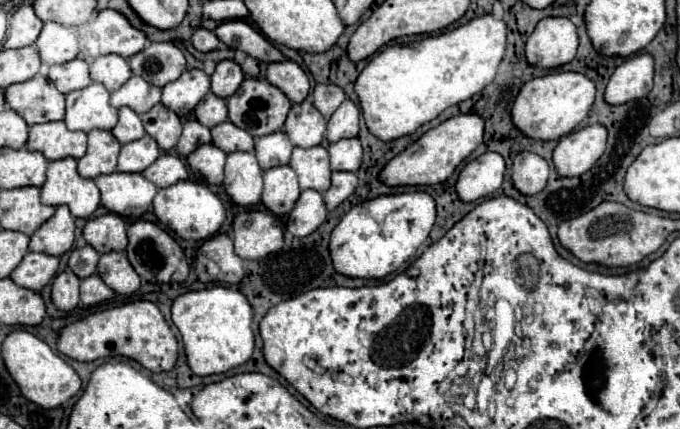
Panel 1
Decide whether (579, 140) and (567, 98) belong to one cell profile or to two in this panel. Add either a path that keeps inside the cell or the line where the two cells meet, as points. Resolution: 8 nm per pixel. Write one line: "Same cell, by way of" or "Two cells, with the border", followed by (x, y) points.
Two cells, with the border (555, 142), (557, 140), (560, 140), (562, 137), (569, 135), (571, 132), (574, 132), (575, 130), (579, 129), (584, 124)

